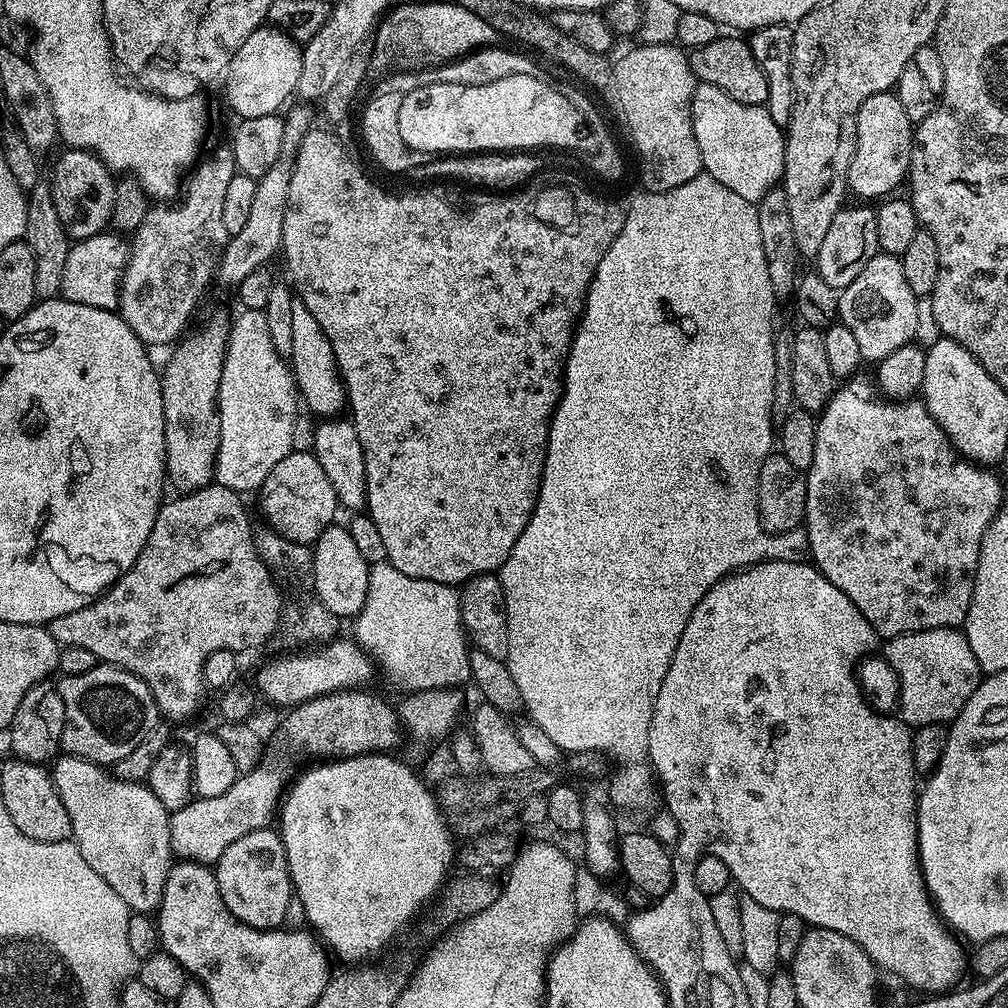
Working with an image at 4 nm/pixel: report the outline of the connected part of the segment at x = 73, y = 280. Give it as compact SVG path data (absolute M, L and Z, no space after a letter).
M105 230L85 240L75 241L66 254L60 296L70 302L78 302L82 306L113 311L120 302L120 283L128 265L129 247L129 241L112 230Z

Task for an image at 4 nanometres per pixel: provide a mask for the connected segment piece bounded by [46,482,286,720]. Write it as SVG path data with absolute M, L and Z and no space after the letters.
M213 482L175 498L169 504L161 503L154 530L150 530L150 538L146 538L146 546L134 566L104 595L82 606L82 610L70 610L62 618L49 620L46 627L57 644L82 646L92 651L97 661L142 678L150 686L150 694L154 694L161 717L188 720L199 710L206 695L202 678L206 658L214 650L243 654L247 648L262 647L275 632L277 635L286 600L283 595L280 597L276 577L254 546L254 524L248 521L241 493Z

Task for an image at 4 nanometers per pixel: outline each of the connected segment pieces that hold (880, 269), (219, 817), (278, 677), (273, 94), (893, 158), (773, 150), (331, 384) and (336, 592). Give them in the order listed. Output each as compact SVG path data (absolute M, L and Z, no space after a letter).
M877 251L862 274L840 292L839 321L850 326L865 361L879 362L916 339L918 297L906 282L899 256Z
M270 760L261 762L254 770L237 775L234 786L230 786L226 794L218 794L218 798L192 798L188 804L169 815L172 851L180 860L215 865L230 842L238 842L242 834L262 830L273 823L290 775L286 761Z
M333 638L307 650L296 650L289 656L276 656L256 672L255 691L283 710L291 710L331 692L345 692L351 688L367 689L372 675L378 672L373 657L357 644L355 639Z
M271 26L256 28L254 34L250 34L242 46L238 46L222 77L224 96L229 106L237 112L237 117L245 120L277 115L289 103L287 100L293 99L298 78L302 74L303 57L301 45L280 29Z
M879 92L866 98L856 119L856 149L846 181L850 192L852 187L854 195L865 196L868 202L891 197L895 193L892 191L905 183L908 167L912 165L913 139L914 121L908 117L906 110L902 110L902 102L895 94Z
M697 83L692 95L692 129L698 142L698 150L702 154L703 171L713 176L722 186L734 190L742 198L753 202L759 200L784 178L784 138L785 129L779 128L770 118L767 107L763 104L743 104L730 94L718 90L718 86Z
M293 299L291 332L292 349L290 357L290 369L297 389L301 393L308 392L308 408L316 415L316 418L336 418L340 411L346 408L346 393L344 380L340 377L340 371L334 358L334 346L330 346L330 338L322 334L322 326L314 319L314 314L306 310L306 306L300 299Z
M333 526L325 528L324 533L316 537L312 548L312 588L317 600L330 614L338 618L355 618L366 602L367 582L370 565L358 554L354 538L350 538L347 527Z

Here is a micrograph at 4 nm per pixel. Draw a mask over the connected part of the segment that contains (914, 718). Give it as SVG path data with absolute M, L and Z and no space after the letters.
M931 628L907 632L901 636L893 636L882 651L882 656L897 674L900 683L898 716L913 729L927 724L943 724L956 719L956 716L966 706L970 694L979 686L982 673L978 666L978 658L974 658L974 650L970 650L970 642L964 637L960 628Z

